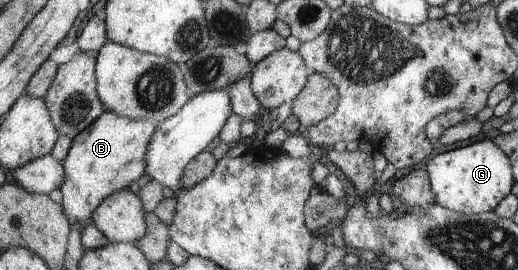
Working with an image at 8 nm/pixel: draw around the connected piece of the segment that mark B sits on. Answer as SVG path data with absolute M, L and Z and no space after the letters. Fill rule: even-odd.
M106 112L72 139L71 147L62 161L65 182L58 187L63 193L63 207L71 226L83 229L91 224L95 211L105 199L118 191L129 189L133 181L137 182L145 175L146 153L158 123Z

